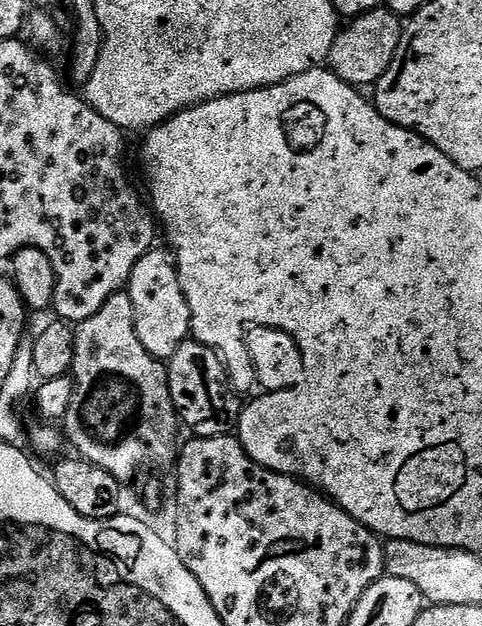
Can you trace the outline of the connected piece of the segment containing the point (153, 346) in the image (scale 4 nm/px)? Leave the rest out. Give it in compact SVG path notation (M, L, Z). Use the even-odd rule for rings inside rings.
M153 247L149 249L134 267L130 275L126 291L134 303L134 323L138 331L138 339L142 339L142 347L150 351L157 359L167 359L178 351L183 341L189 340L192 331L192 316L186 303L186 295L182 291L180 270L167 248Z

